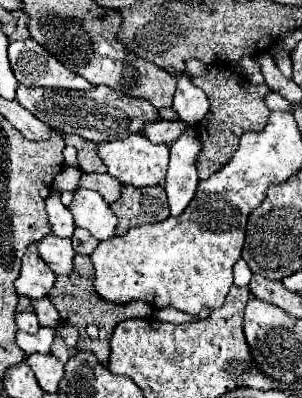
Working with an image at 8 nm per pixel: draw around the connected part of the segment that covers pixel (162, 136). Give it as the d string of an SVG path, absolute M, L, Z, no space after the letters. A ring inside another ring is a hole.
M158 120L158 122L144 124L144 130L142 132L154 144L172 144L182 134L182 130L186 130L186 124L182 124L180 120L178 122Z

